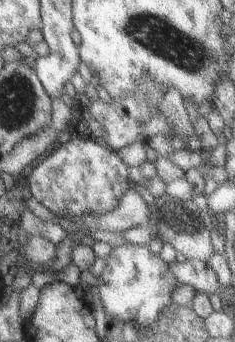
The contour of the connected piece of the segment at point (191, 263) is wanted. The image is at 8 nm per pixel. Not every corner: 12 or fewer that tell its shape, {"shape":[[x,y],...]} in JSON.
{"shape":[[184,260],[167,265],[177,283],[195,292],[219,293],[207,263]]}

